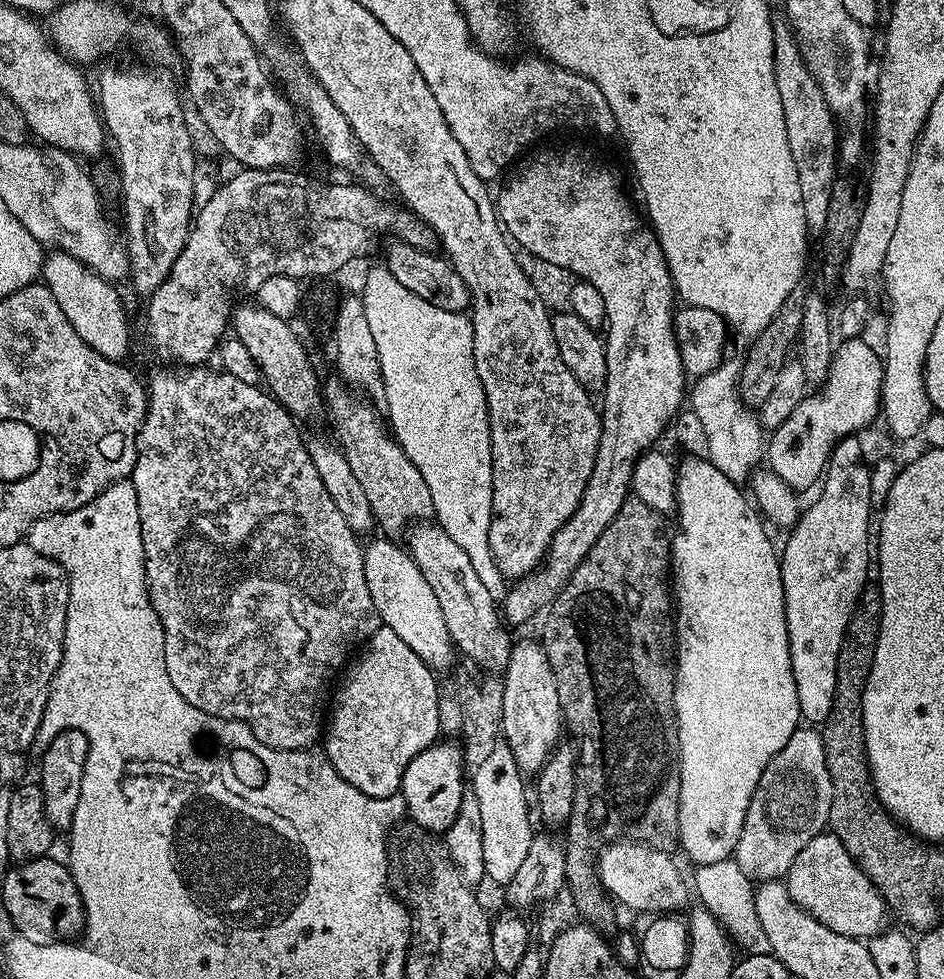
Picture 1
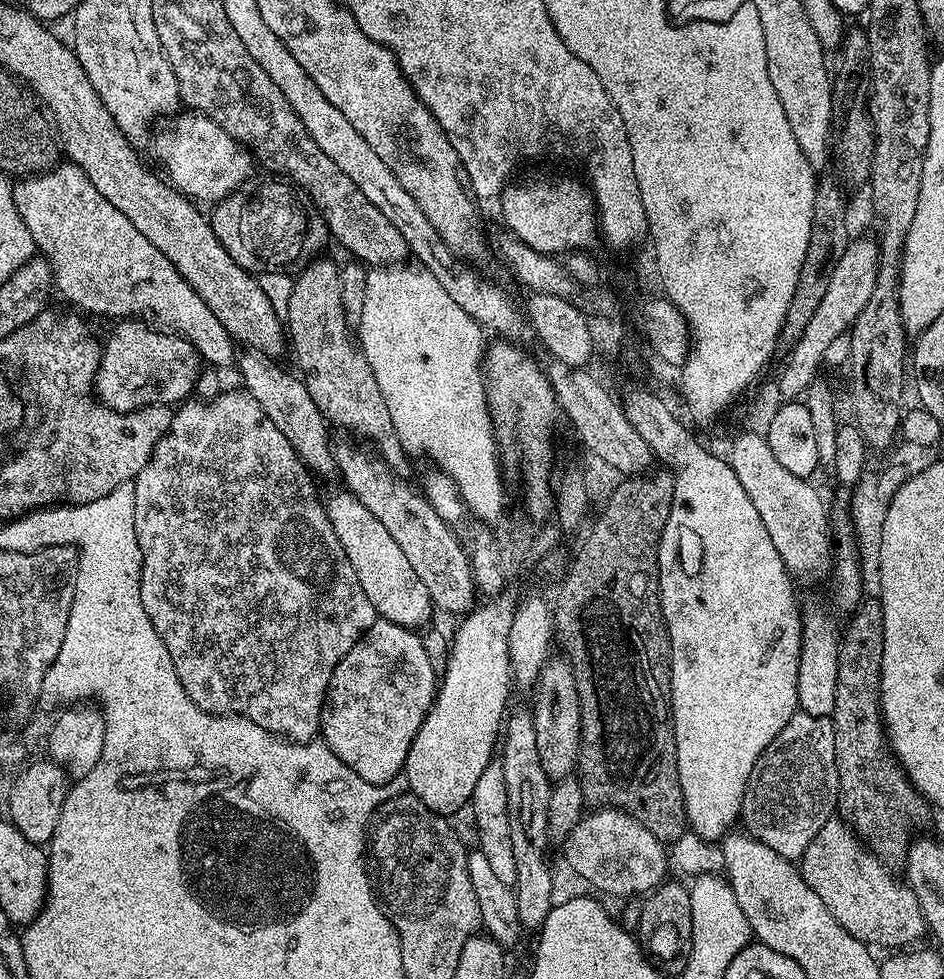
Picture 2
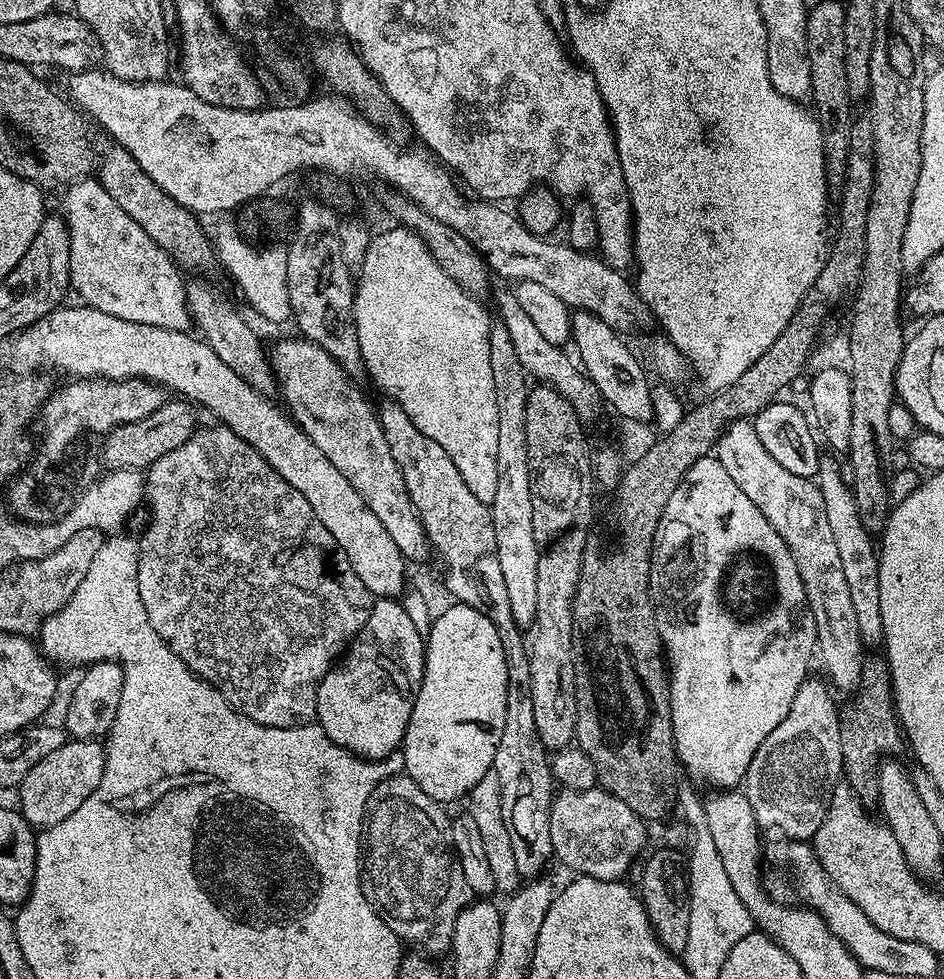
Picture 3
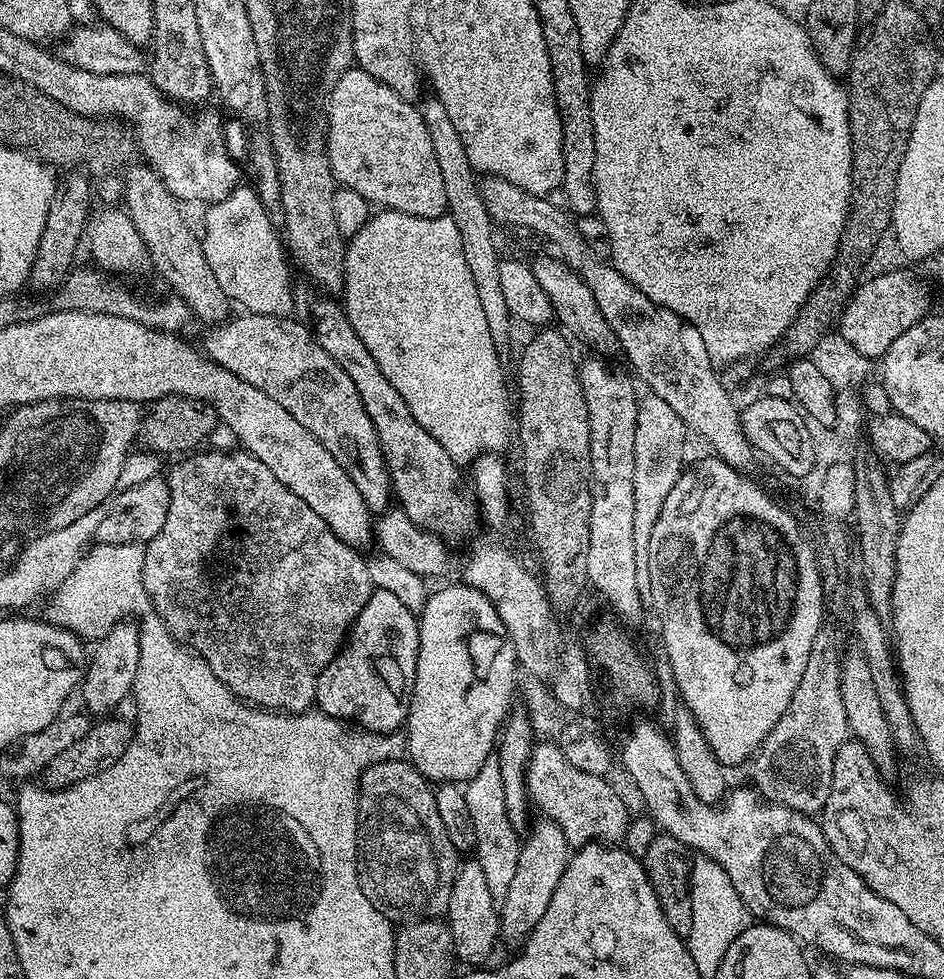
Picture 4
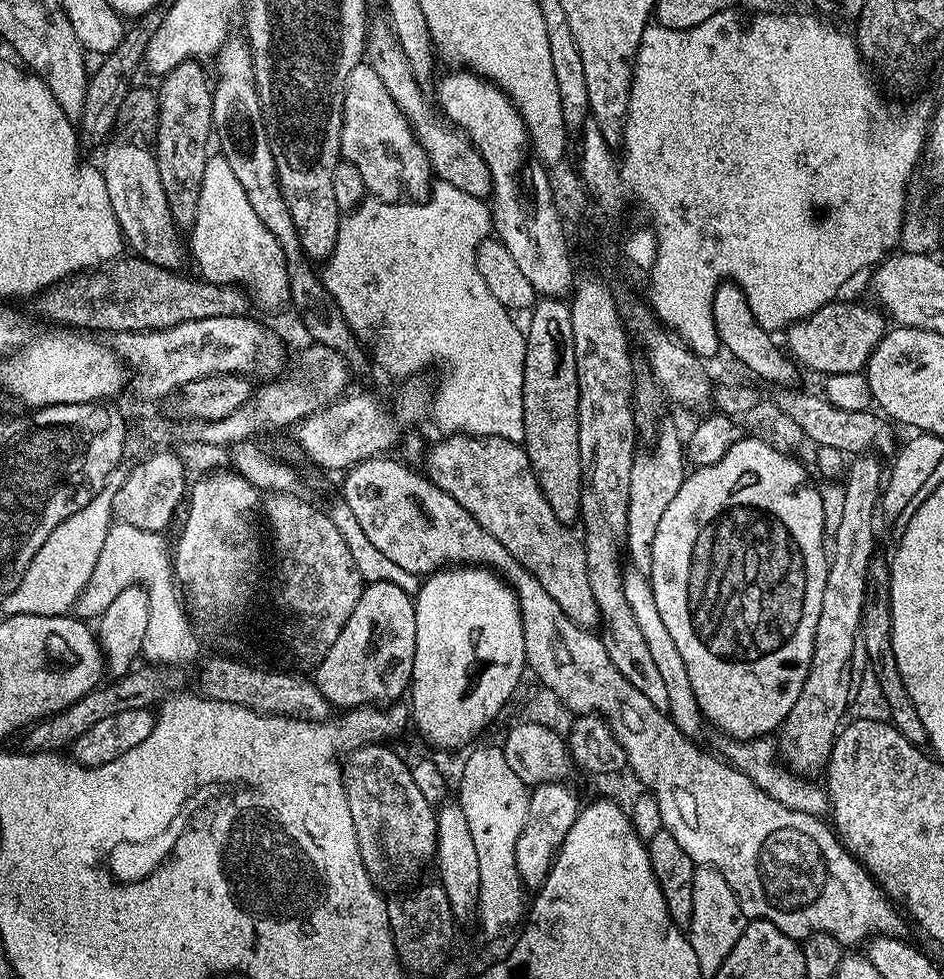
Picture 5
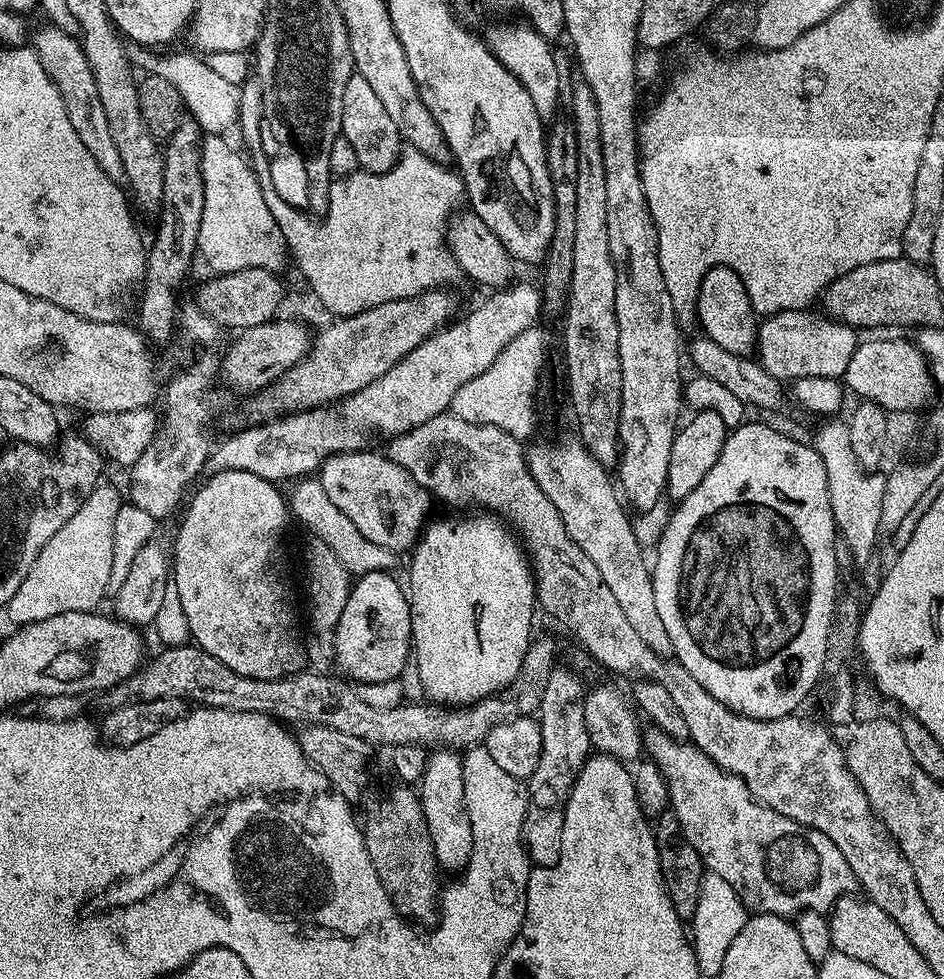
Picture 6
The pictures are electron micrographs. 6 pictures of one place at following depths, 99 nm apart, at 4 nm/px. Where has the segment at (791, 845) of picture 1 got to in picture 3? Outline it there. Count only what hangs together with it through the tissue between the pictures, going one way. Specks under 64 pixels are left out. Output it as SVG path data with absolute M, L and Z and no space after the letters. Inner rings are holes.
M809 678L798 686L790 714L758 746L742 781L742 791L754 810L757 824L785 840L811 841L818 826L822 826L822 818L826 818L832 791L842 780L840 708L832 701L829 685L821 680Z

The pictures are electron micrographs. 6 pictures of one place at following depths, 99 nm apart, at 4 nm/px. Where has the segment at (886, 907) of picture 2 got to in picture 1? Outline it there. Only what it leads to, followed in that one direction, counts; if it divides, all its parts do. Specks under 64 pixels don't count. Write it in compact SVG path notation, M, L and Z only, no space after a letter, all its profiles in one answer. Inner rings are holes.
M825 830L814 837L802 850L798 850L798 858L790 866L786 877L790 898L802 910L806 910L822 926L830 926L834 934L849 936L855 940L864 940L885 931L884 924L890 920L890 909L882 898L880 889L875 888L866 878L866 874L850 858L846 846L838 842L838 838Z

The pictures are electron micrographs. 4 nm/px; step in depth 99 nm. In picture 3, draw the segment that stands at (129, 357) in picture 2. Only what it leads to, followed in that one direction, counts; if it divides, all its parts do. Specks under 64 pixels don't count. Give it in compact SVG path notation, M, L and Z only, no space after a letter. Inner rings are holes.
M76 378L65 388L60 388L49 395L48 401L45 402L44 407L40 409L38 417L38 428L40 424L40 444L35 445L34 455L27 461L26 467L21 471L20 475L15 480L11 481L7 485L6 491L8 491L8 504L11 515L18 520L25 520L28 524L53 524L60 517L65 516L69 510L71 510L73 504L79 501L80 495L92 484L95 484L98 477L102 472L102 438L107 436L108 433L113 432L118 426L123 424L129 424L130 422L138 422L142 418L146 418L150 414L154 414L154 410L158 410L164 404L166 399L166 392L159 384L151 384L148 380L102 380L99 378Z

